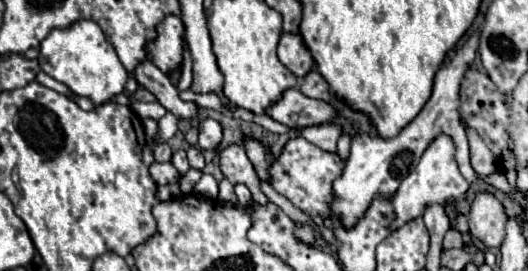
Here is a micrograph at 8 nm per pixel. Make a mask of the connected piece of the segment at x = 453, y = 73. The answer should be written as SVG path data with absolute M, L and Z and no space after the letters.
M474 34L458 52L456 56L444 64L438 72L436 72L436 80L434 80L434 90L430 100L426 102L426 106L420 110L420 114L394 138L380 138L380 136L368 136L368 134L360 134L352 140L352 152L350 158L344 166L344 172L338 180L334 180L332 184L332 218L338 226L342 228L354 228L358 224L358 220L364 218L366 210L370 208L370 202L374 200L374 196L382 196L382 198L390 198L402 178L406 178L406 174L410 174L410 162L420 162L424 150L430 146L430 142L434 142L434 138L446 134L454 140L456 146L456 160L462 166L462 176L474 184L476 172L470 166L470 158L468 158L468 136L464 126L460 124L458 118L458 86L462 82L462 76L468 68L468 64L474 60L476 54L476 44L478 44L478 34Z

